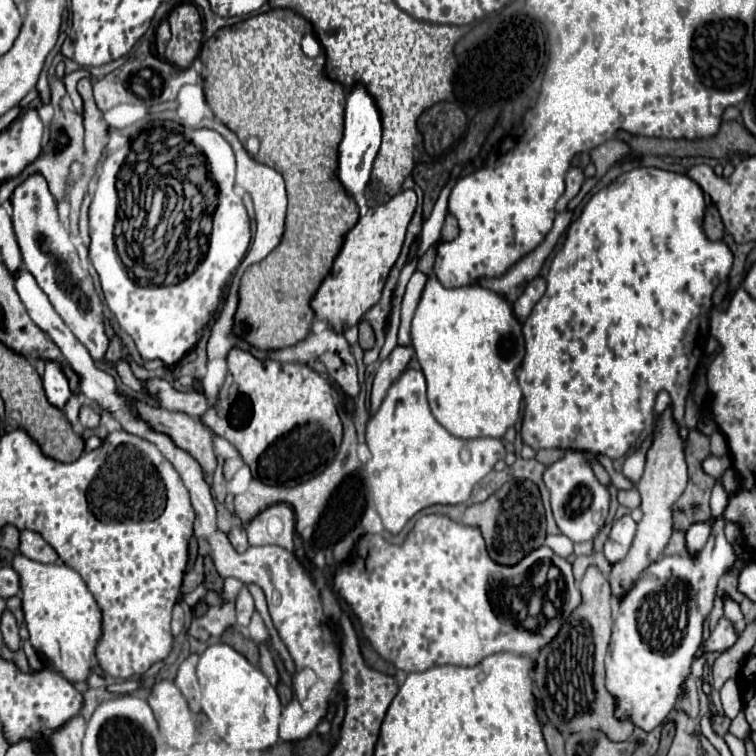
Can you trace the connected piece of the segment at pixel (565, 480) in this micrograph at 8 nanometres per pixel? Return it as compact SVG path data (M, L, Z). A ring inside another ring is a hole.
M568 450L566 456L552 466L546 468L544 472L544 482L550 492L550 504L552 504L552 514L554 520L564 536L568 536L572 542L586 542L592 540L598 530L604 526L604 520L608 516L610 508L610 492L606 486L602 486L590 464L582 458L582 452Z

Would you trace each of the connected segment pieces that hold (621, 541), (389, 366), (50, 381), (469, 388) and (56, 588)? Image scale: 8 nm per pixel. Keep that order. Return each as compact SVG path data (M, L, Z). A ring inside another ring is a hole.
M616 520L604 544L604 556L608 558L610 564L616 564L628 554L630 544L632 544L632 532L620 532L620 520Z
M396 346L392 350L392 354L384 362L380 362L380 366L374 374L374 384L372 384L372 394L370 394L370 416L378 410L390 384L404 372L410 358L412 358L412 348Z
M46 362L46 372L44 372L44 390L46 390L46 398L52 406L56 408L64 408L64 404L68 402L68 398L72 396L68 380L60 368L60 364L56 362Z
M428 276L416 314L412 318L410 336L414 356L418 358L426 378L430 410L450 434L466 440L480 436L502 438L504 432L516 424L522 402L516 368L524 360L524 336L522 322L514 316L512 304L506 300L506 296L478 284L444 288L436 276Z
M20 552L14 554L12 568L20 576L22 612L26 628L30 632L30 644L66 680L86 680L90 674L90 658L94 656L102 632L102 612L84 580L66 564L34 562Z

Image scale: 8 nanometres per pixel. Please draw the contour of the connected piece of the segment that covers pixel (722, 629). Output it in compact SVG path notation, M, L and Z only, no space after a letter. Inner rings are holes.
M722 618L718 622L718 626L710 632L708 640L700 644L698 654L694 658L700 658L700 654L708 654L708 652L724 652L726 648L730 648L734 642L738 640L738 634L732 626L732 622L728 618Z

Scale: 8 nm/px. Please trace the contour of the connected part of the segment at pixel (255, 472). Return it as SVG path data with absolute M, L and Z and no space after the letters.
M238 348L230 350L230 354L228 354L228 376L226 376L226 382L224 382L224 386L220 390L216 406L212 406L208 410L208 414L204 416L204 424L212 432L216 432L218 436L226 438L238 450L242 460L250 466L252 476L256 480L260 480L260 482L266 482L268 486L270 486L270 482L274 482L274 486L294 486L294 482L300 484L300 482L306 482L306 480L318 476L332 462L332 458L336 456L336 452L340 448L340 442L342 442L342 422L340 422L340 416L338 416L334 400L332 400L332 388L330 388L330 384L320 374L316 374L312 368L308 368L304 364L280 364L276 360L258 360L250 352L244 352L244 350L238 350Z

